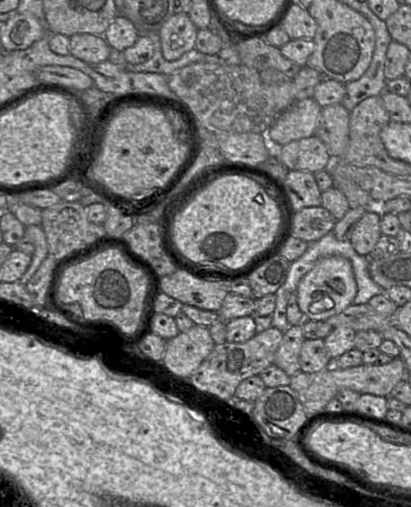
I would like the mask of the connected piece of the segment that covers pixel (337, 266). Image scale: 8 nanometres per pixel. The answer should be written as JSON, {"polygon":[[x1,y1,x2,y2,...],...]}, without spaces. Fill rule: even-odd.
{"polygon":[[334,255,319,259,302,277,296,289,296,297,305,319,326,321,353,304,356,292,357,286,350,260]]}

